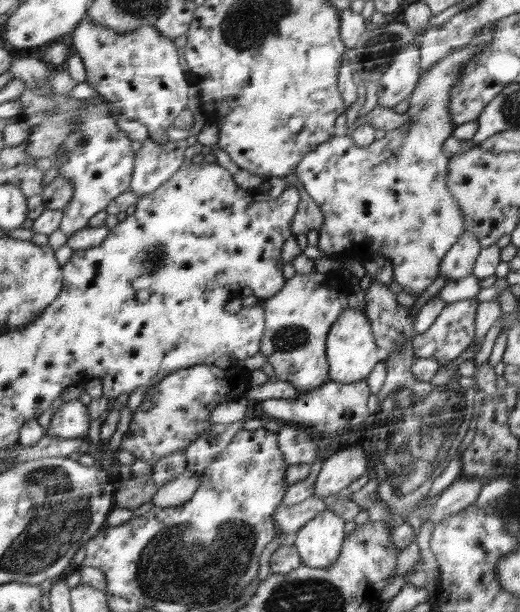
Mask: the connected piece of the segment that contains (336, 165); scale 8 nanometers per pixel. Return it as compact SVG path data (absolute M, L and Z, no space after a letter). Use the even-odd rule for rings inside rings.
M495 21L479 28L477 36L471 38L467 46L451 52L449 56L439 60L427 74L418 78L415 90L409 96L410 106L405 112L413 119L409 128L391 130L383 138L375 139L364 147L355 145L349 134L340 132L337 137L312 150L297 165L295 176L323 211L323 226L318 229L317 242L322 252L339 254L370 250L371 254L383 256L391 261L395 282L409 296L419 296L425 292L440 275L441 261L465 232L464 226L467 224L460 204L453 198L448 183L445 182L449 155L444 152L443 143L456 127L448 114L449 93L457 82L463 63L471 61L471 55L481 51L483 45L491 41L493 25Z

